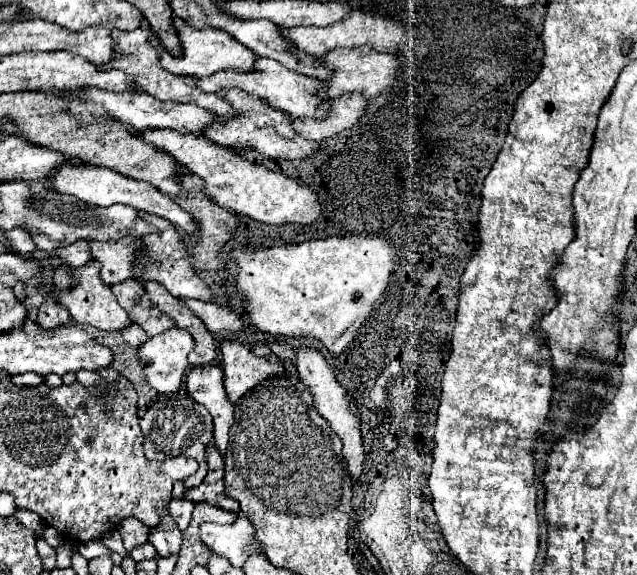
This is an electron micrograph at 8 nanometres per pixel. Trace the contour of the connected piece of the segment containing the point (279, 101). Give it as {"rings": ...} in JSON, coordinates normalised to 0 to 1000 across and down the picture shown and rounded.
{"rings":[[[402,101],[399,118],[389,125],[374,125],[374,122],[349,122],[333,129],[330,136],[320,139],[308,139],[308,153],[314,153],[317,160],[339,160],[342,153],[377,153],[386,163],[405,167],[411,177],[421,177],[421,184],[430,184],[433,191],[449,191],[452,198],[462,202],[509,202],[499,184],[509,174],[499,157],[505,157],[505,143],[493,139],[493,136],[480,136],[474,129],[462,129],[455,122],[449,122],[443,111],[424,104],[424,101]]]}

